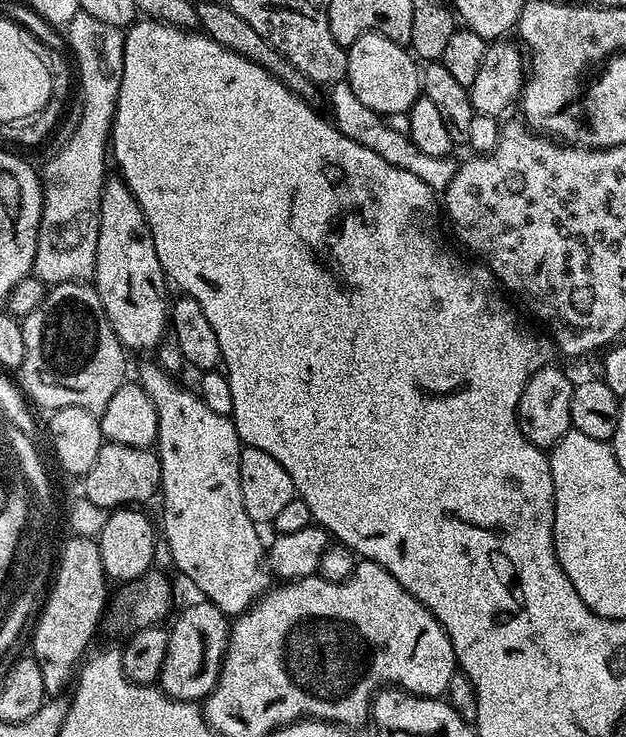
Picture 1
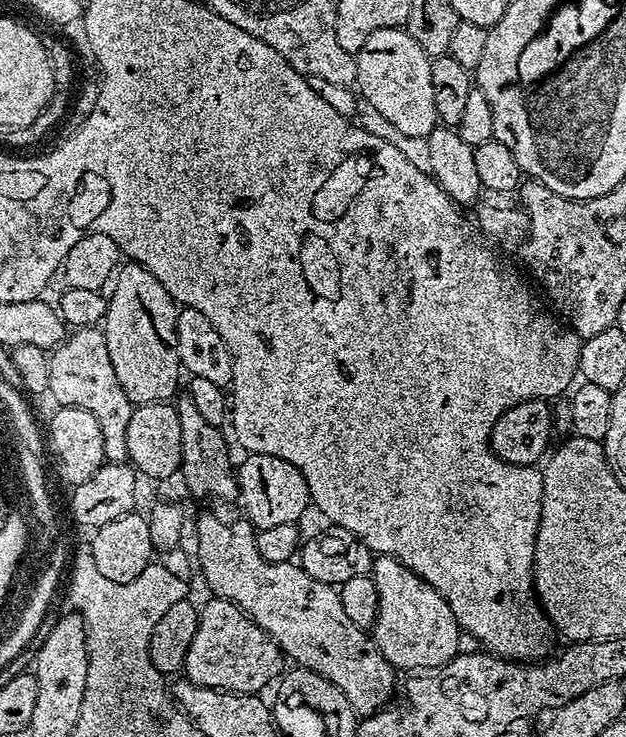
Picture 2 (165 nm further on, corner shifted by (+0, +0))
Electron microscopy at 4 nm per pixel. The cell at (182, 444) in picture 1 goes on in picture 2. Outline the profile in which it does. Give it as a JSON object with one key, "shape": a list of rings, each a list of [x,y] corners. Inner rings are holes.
{"shape":[[[216,516],[202,517],[196,524],[196,556],[200,559],[200,572],[213,597],[242,609],[279,646],[281,653],[292,659],[293,665],[308,668],[334,682],[334,686],[346,694],[350,706],[361,717],[379,712],[393,699],[392,691],[398,688],[397,669],[380,653],[375,639],[365,629],[350,622],[346,610],[342,610],[339,591],[333,585],[318,582],[318,578],[310,578],[299,563],[266,562],[258,554],[256,532],[247,519],[240,518],[237,524],[227,524]]]}

